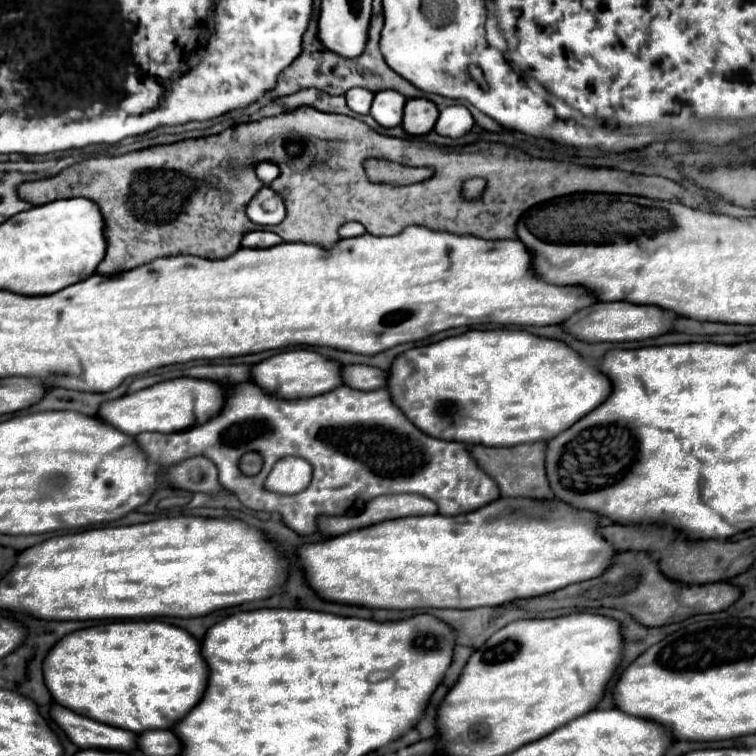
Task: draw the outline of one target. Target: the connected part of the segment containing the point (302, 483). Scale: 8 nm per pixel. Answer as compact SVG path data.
M299 457L280 459L268 475L264 488L283 495L292 495L302 491L312 479L312 467Z

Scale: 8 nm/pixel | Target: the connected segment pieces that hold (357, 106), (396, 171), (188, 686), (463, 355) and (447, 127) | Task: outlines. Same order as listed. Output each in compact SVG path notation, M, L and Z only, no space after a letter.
M350 89L346 93L346 101L348 101L348 107L354 111L354 113L360 113L360 115L368 115L370 113L370 105L372 105L372 97L374 93L370 93L368 89Z
M368 159L364 163L364 169L366 169L370 181L388 183L388 185L420 183L420 181L430 179L434 173L428 167L406 167L406 165L398 165L398 163L382 161L382 159Z
M156 619L116 620L64 635L42 663L44 683L56 703L94 721L142 733L150 729L170 729L204 695L208 667L200 657L200 643L184 629Z
M468 331L444 341L412 347L400 353L390 371L386 389L394 405L430 437L468 445L510 447L520 443L550 441L596 409L610 395L610 381L590 367L574 349L556 339L536 337L526 331Z
M450 105L440 111L440 117L434 125L434 131L438 135L458 139L458 137L466 135L472 127L474 127L474 119L464 105Z

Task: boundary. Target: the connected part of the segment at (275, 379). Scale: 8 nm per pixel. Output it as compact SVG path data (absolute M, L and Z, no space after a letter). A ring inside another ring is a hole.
M296 349L276 353L250 367L250 381L270 393L272 397L316 397L318 393L328 393L342 385L340 365L336 361L324 359L312 349Z

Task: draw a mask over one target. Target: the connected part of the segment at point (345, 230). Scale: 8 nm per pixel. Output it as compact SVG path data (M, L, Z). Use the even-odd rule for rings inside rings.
M346 223L340 227L340 237L346 239L346 237L360 237L364 235L366 229L360 225L360 223Z

